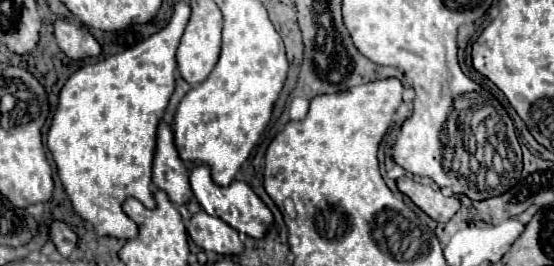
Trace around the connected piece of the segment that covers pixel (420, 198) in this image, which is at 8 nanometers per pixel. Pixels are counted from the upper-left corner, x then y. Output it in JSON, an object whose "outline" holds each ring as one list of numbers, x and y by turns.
{"outline":[[401,176,397,180,397,188,413,200,415,206,419,206,427,216,431,216,437,222,447,222,451,216,459,210,457,198,447,198,439,190,433,190,431,186,425,186,417,182,413,176]]}

